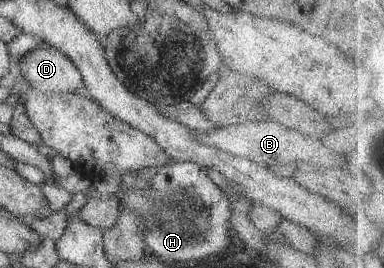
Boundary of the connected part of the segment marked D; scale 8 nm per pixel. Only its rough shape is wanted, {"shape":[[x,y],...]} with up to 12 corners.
{"shape":[[42,45],[18,64],[41,93],[83,92],[78,68]]}

